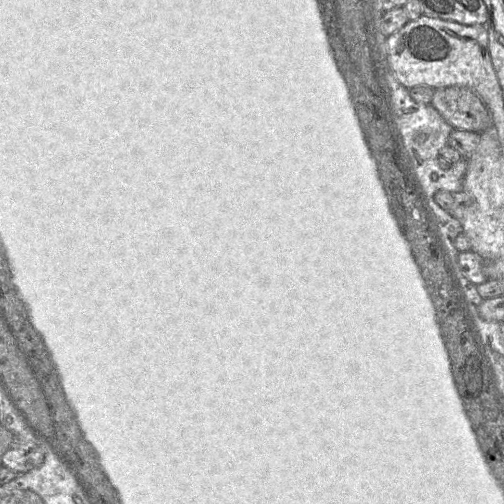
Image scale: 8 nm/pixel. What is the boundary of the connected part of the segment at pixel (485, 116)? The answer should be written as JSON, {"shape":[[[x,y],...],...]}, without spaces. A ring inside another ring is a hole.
{"shape":[[[455,86],[434,89],[430,104],[454,129],[481,133],[492,126],[488,108],[471,89]]]}

